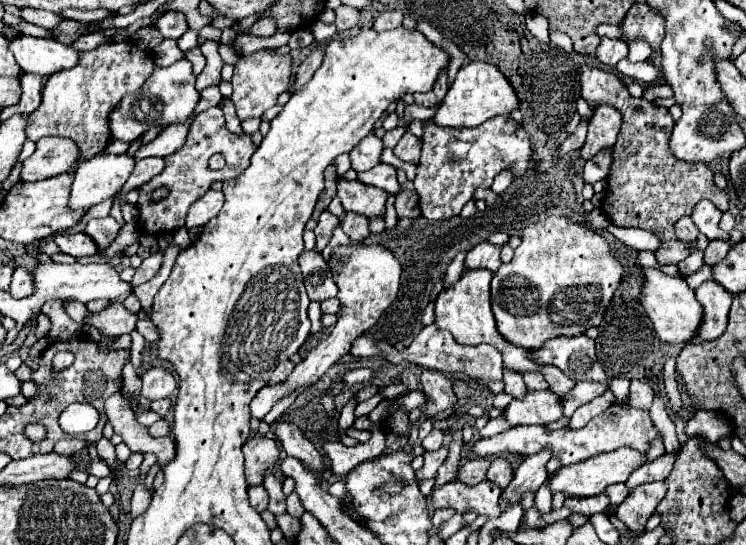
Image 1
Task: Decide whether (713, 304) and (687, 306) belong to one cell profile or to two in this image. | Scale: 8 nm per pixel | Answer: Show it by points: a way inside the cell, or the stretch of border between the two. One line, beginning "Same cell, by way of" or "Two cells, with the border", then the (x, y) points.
Two cells, with the border (691, 343), (698, 336), (700, 327), (703, 325), (705, 317), (704, 308), (696, 299), (695, 291)

